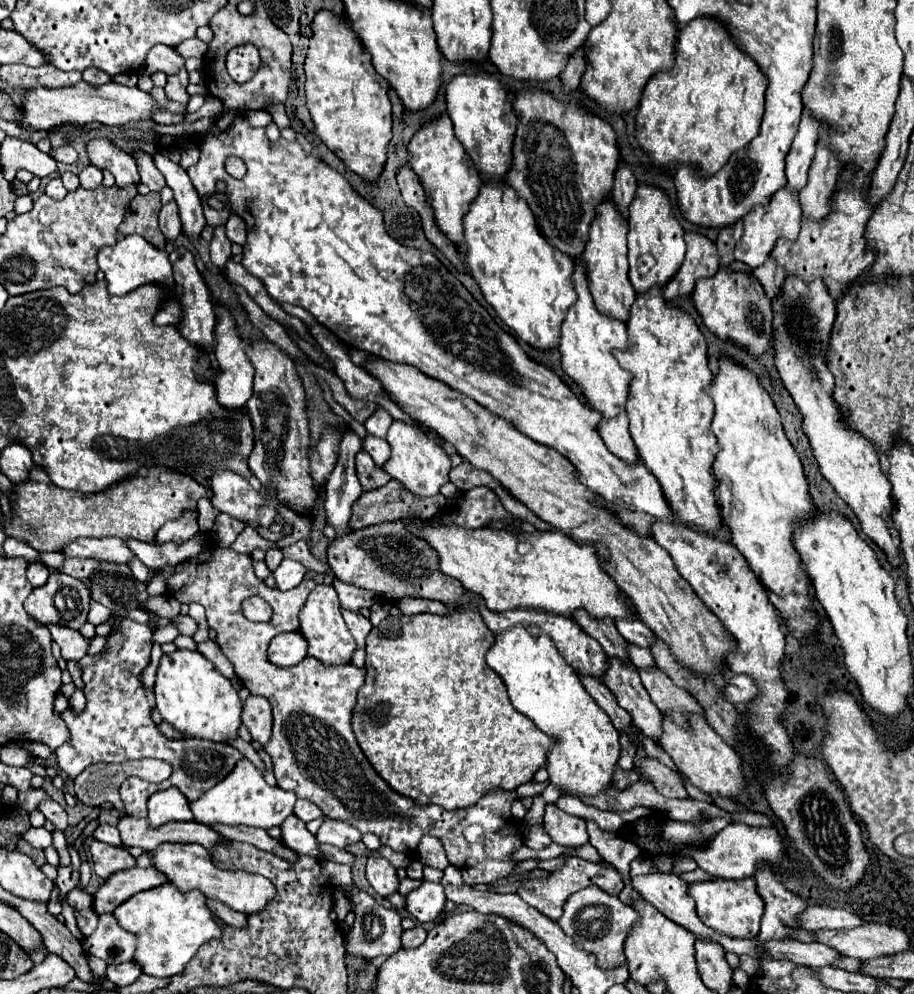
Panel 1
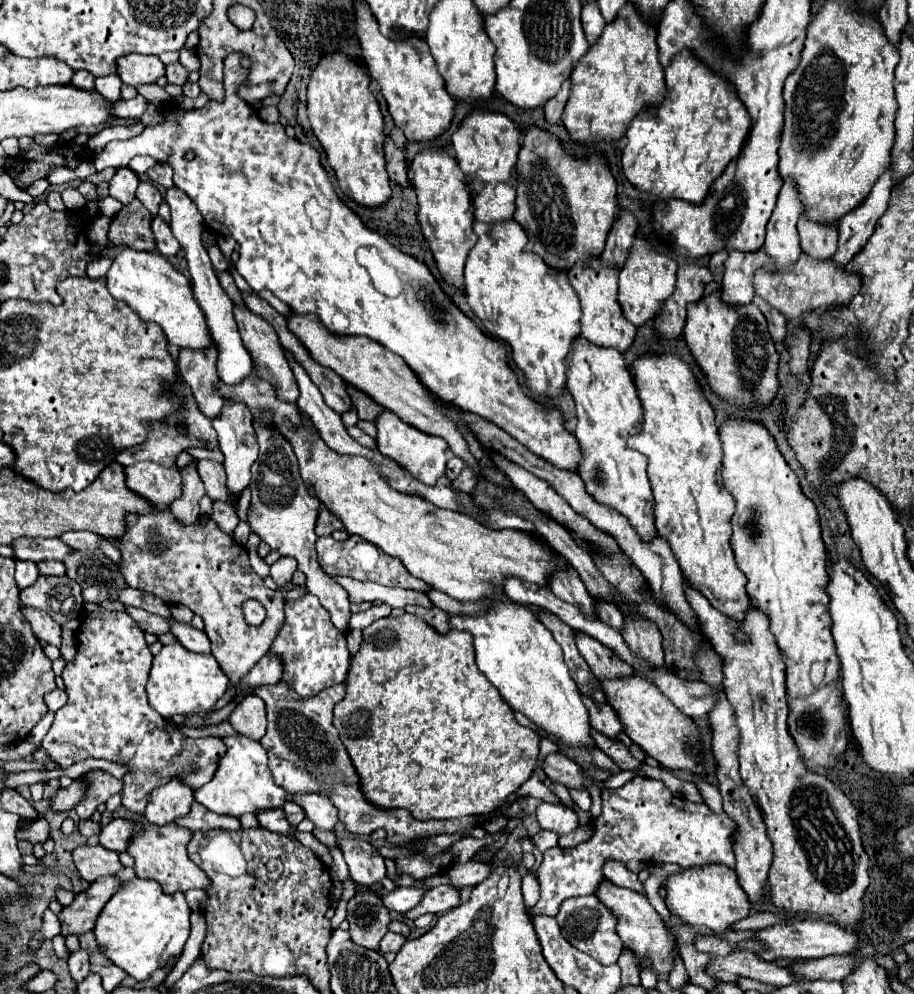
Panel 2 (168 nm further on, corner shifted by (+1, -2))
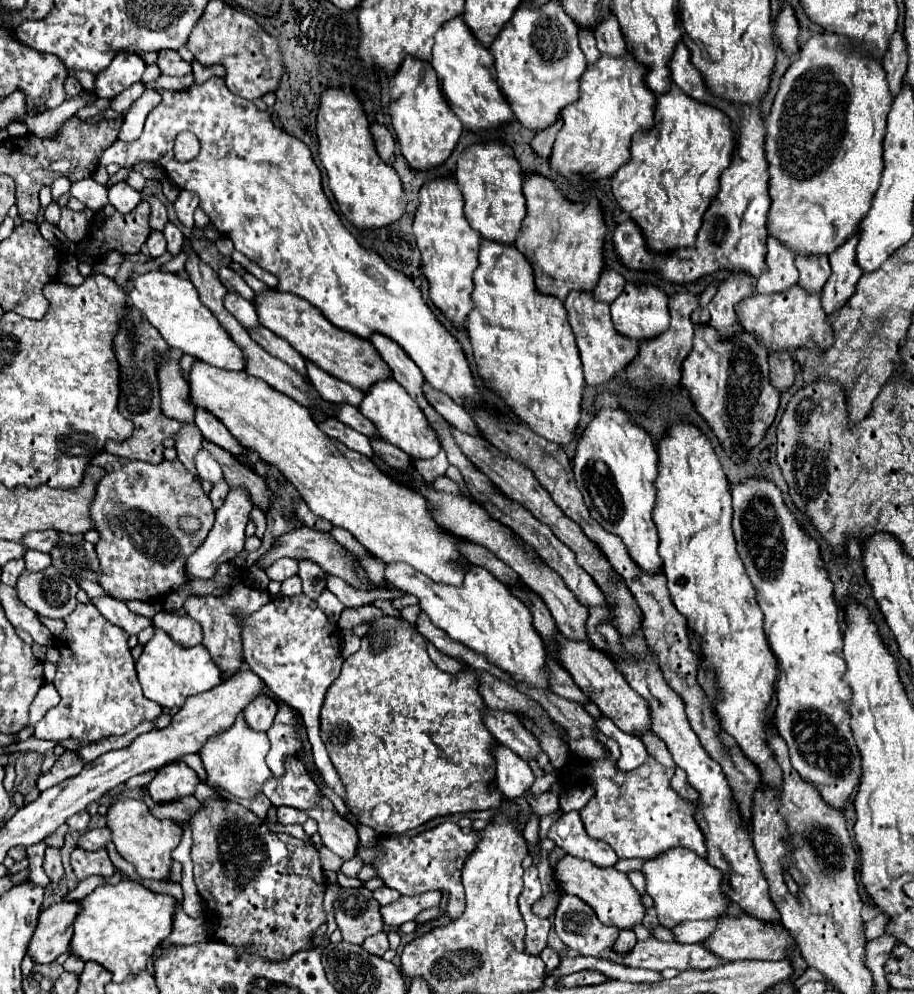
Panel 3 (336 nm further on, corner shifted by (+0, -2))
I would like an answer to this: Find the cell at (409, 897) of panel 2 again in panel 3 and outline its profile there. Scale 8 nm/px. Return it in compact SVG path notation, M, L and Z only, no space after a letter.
M383 886L383 888L375 890L375 892L373 892L373 896L377 898L377 902L379 902L381 906L385 906L385 904L391 904L391 902L395 902L395 900L399 900L399 898L401 898L401 894L399 894L397 890L393 890L393 888L387 888L387 886Z

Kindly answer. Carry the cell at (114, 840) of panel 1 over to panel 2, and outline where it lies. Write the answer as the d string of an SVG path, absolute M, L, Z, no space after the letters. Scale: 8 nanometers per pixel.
M80 820L80 822L78 822L78 832L80 832L82 836L90 838L90 836L94 836L94 834L100 832L100 824L96 824L96 822L92 822L92 820Z

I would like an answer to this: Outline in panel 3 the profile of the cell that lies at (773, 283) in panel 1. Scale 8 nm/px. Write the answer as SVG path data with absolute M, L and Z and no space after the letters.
M779 350L769 354L769 370L771 370L771 382L777 386L777 390L787 390L793 384L795 378L795 368L793 368L793 358L789 352Z

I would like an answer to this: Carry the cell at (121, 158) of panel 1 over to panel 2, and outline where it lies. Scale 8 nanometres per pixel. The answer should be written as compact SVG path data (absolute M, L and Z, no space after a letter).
M122 168L120 172L114 174L110 182L110 196L120 200L122 204L128 204L134 200L136 188L138 188L138 176L128 168Z

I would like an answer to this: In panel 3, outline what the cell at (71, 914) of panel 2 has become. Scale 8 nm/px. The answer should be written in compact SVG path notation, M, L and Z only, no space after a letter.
M59 902L41 912L37 930L33 934L33 942L29 942L29 954L35 962L47 964L53 962L59 954L69 952L69 944L73 938L73 922L81 912L79 902Z

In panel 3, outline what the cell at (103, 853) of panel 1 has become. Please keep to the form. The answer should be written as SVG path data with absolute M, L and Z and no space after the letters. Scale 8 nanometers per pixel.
M75 848L71 852L71 866L73 866L73 872L79 880L85 880L91 874L101 874L105 878L115 874L115 866L109 860L107 850L89 852L89 850L83 850L83 848Z

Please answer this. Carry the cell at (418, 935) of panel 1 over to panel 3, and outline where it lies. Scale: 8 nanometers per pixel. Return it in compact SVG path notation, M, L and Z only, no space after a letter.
M375 934L373 938L367 938L361 946L363 946L369 954L383 956L383 954L389 950L389 940L387 940L387 934Z

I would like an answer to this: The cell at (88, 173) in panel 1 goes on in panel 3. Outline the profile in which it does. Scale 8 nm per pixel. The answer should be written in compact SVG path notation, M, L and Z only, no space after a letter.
M85 178L79 182L73 182L71 186L71 196L75 196L77 200L81 200L87 208L99 212L109 204L107 198L107 188L97 184L93 178Z

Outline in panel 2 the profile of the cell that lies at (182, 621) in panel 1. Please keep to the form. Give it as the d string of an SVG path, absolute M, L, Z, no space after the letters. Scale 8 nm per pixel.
M124 606L124 612L136 620L136 626L140 626L140 630L144 632L150 632L150 634L162 634L162 632L168 632L168 622L160 616L154 616L150 612L144 612L140 608L134 608L134 606Z

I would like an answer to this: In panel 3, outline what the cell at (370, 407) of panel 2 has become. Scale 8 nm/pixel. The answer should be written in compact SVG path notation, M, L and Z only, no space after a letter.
M307 362L307 374L309 374L309 380L313 382L315 390L321 394L323 400L327 402L347 402L347 404L353 404L353 406L359 406L363 396L361 390L341 382L341 380L335 380L333 376L329 376L325 370L317 368L315 364Z

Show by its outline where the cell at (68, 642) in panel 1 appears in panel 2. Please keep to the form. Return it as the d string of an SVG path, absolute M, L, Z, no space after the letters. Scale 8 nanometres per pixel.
M20 604L20 610L26 618L26 622L32 626L32 632L36 634L38 640L52 644L52 646L60 646L60 626L56 622L52 622L52 618L44 612L44 610L36 610L30 606Z

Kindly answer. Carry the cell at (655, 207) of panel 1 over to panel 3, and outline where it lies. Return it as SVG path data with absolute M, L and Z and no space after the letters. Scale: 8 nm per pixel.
M625 284L623 292L611 302L611 316L613 324L621 334L629 338L645 340L659 336L669 328L669 308L667 308L667 294L655 284Z

